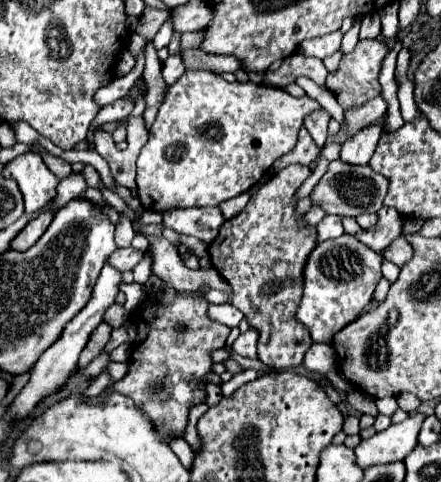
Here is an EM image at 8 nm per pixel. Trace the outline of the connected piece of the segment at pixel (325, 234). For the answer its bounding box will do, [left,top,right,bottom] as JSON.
[318,215,344,243]

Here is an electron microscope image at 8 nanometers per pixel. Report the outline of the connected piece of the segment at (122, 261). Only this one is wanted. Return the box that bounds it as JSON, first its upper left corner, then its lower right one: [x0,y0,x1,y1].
[108,247,144,271]

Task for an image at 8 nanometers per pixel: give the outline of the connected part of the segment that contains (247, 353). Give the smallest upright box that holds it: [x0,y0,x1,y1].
[232,327,258,359]

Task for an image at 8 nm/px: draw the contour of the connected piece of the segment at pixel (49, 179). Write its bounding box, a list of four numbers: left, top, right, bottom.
[2,153,58,213]

